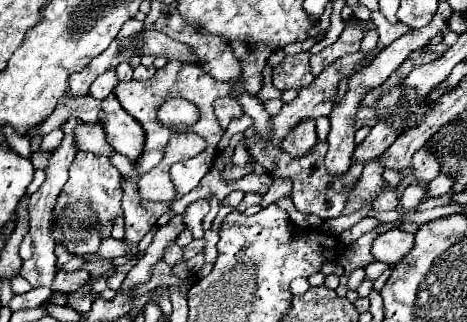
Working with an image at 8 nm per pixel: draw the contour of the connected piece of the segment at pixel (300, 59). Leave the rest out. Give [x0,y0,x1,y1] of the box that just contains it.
[273,52,313,90]

